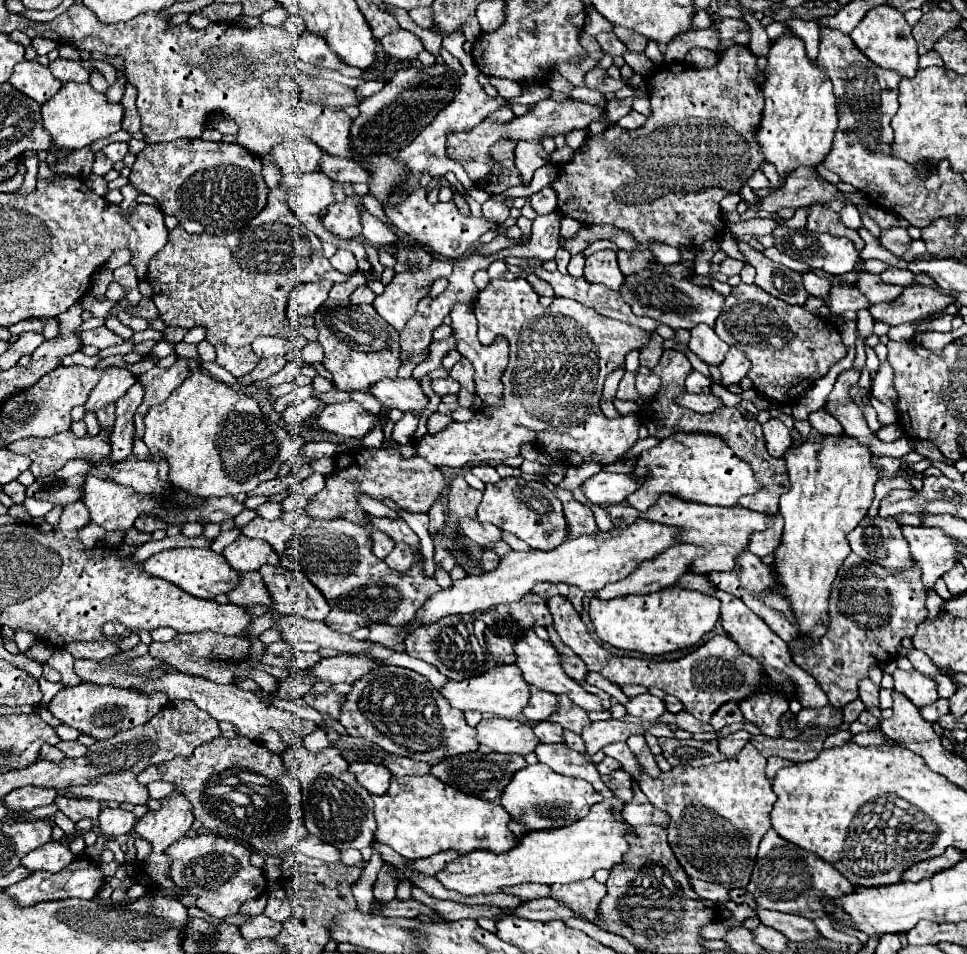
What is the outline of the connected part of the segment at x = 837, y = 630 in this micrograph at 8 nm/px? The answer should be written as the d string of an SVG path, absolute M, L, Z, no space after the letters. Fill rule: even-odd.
M851 553L847 559L845 559L845 563L839 567L839 573L837 573L837 577L835 577L835 581L833 581L833 589L831 589L831 597L829 597L829 631L827 631L827 635L821 639L821 643L819 643L819 647L815 649L815 657L803 657L803 649L795 649L795 643L793 643L793 649L791 649L791 653L795 653L793 655L793 661L803 669L803 671L807 671L809 675L813 675L815 677L815 681L821 685L821 689L825 691L825 695L829 697L829 703L835 707L835 709L841 709L843 705L847 705L849 701L853 701L855 697L857 697L857 693L859 693L859 681L861 679L865 679L865 677L869 677L869 669L873 669L873 667L879 667L879 665L883 665L885 661L887 663L891 663L891 661L895 661L897 659L897 655L901 653L901 639L903 639L903 635L915 635L915 631L917 631L917 625L921 625L923 621L925 621L925 617L927 617L927 607L925 607L925 597L927 597L927 589L923 587L923 583L921 583L921 569L915 565L911 571L903 571L903 573L897 573L897 575L893 575L893 573L889 573L889 571L885 571L883 567L879 567L879 565L873 565L873 563L869 563L869 561L865 561L865 559L861 559L859 555L855 555L855 553ZM841 641L849 641L849 647L845 649L843 645L841 645Z

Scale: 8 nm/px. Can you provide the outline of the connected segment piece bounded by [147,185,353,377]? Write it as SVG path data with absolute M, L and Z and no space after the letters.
M277 185L269 191L265 209L241 231L217 237L217 235L189 235L181 225L169 231L167 245L151 257L147 281L153 287L153 301L161 311L161 319L167 327L207 327L207 341L217 351L217 363L225 367L231 375L243 377L259 365L259 357L253 353L251 343L259 335L293 337L293 327L285 317L287 295L297 283L331 280L334 283L347 281L353 275L343 275L331 267L323 257L321 241L315 233L309 233L297 215L289 209L285 201L285 187Z

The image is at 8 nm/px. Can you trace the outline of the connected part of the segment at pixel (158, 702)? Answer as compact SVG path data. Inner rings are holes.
M79 683L75 687L63 687L49 703L49 711L69 727L79 729L95 737L97 741L113 737L121 729L133 729L137 725L145 725L165 703L169 697L165 693L137 693L137 689L113 689L113 685L89 685Z

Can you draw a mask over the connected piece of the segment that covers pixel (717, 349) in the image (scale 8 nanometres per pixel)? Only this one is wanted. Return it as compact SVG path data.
M697 325L691 329L689 349L707 365L719 365L729 351L729 345L717 337L717 333L709 325Z

